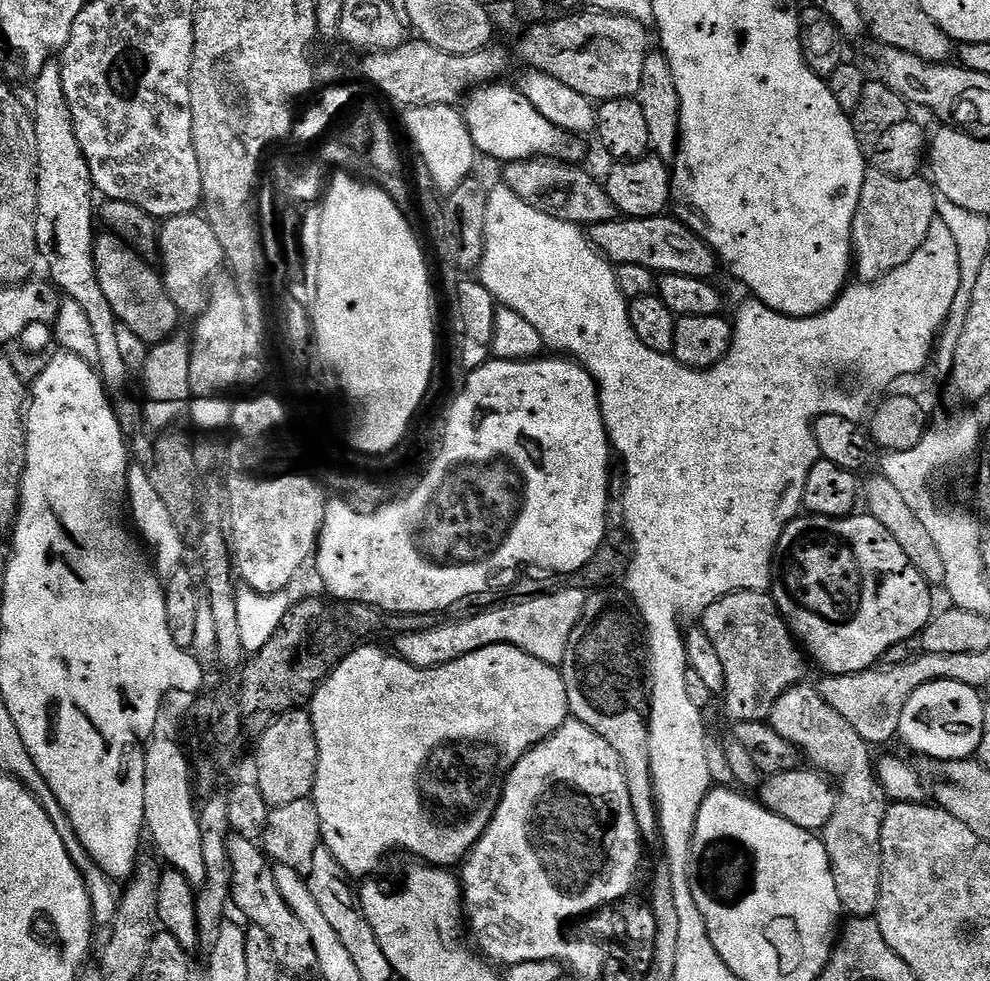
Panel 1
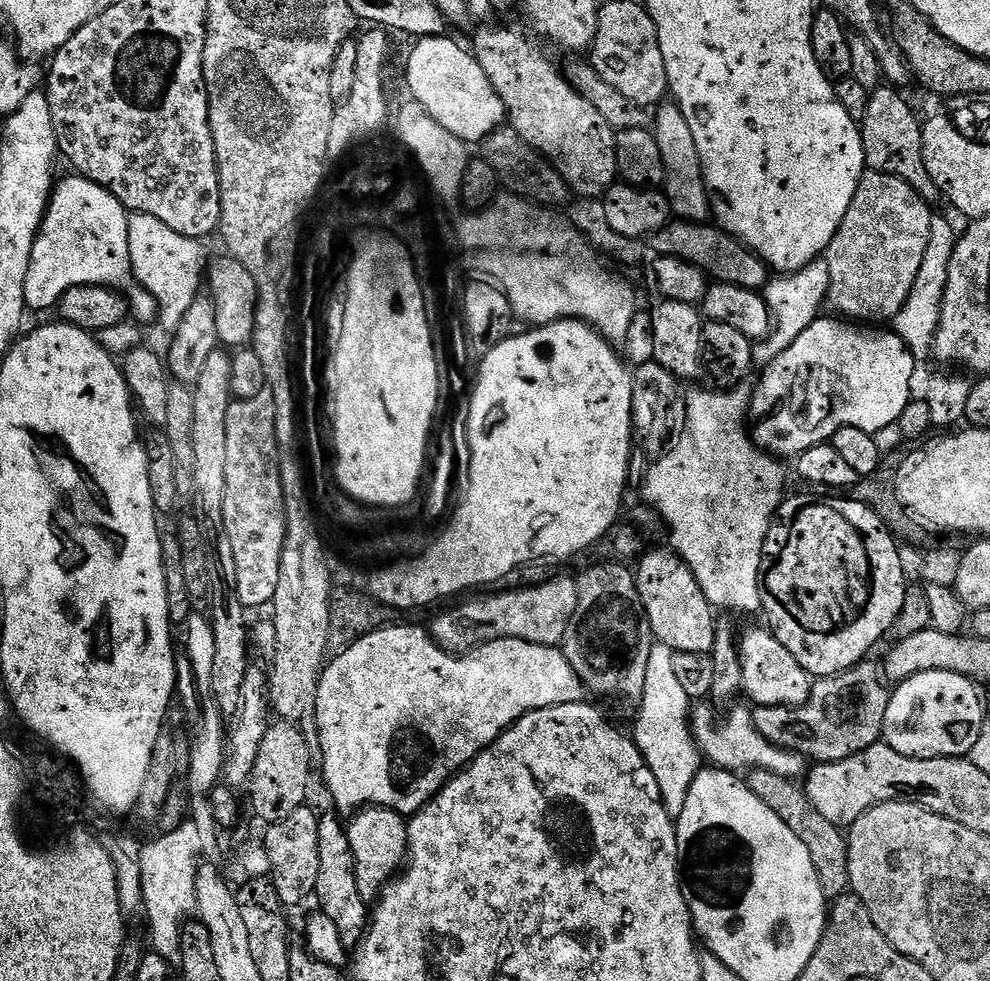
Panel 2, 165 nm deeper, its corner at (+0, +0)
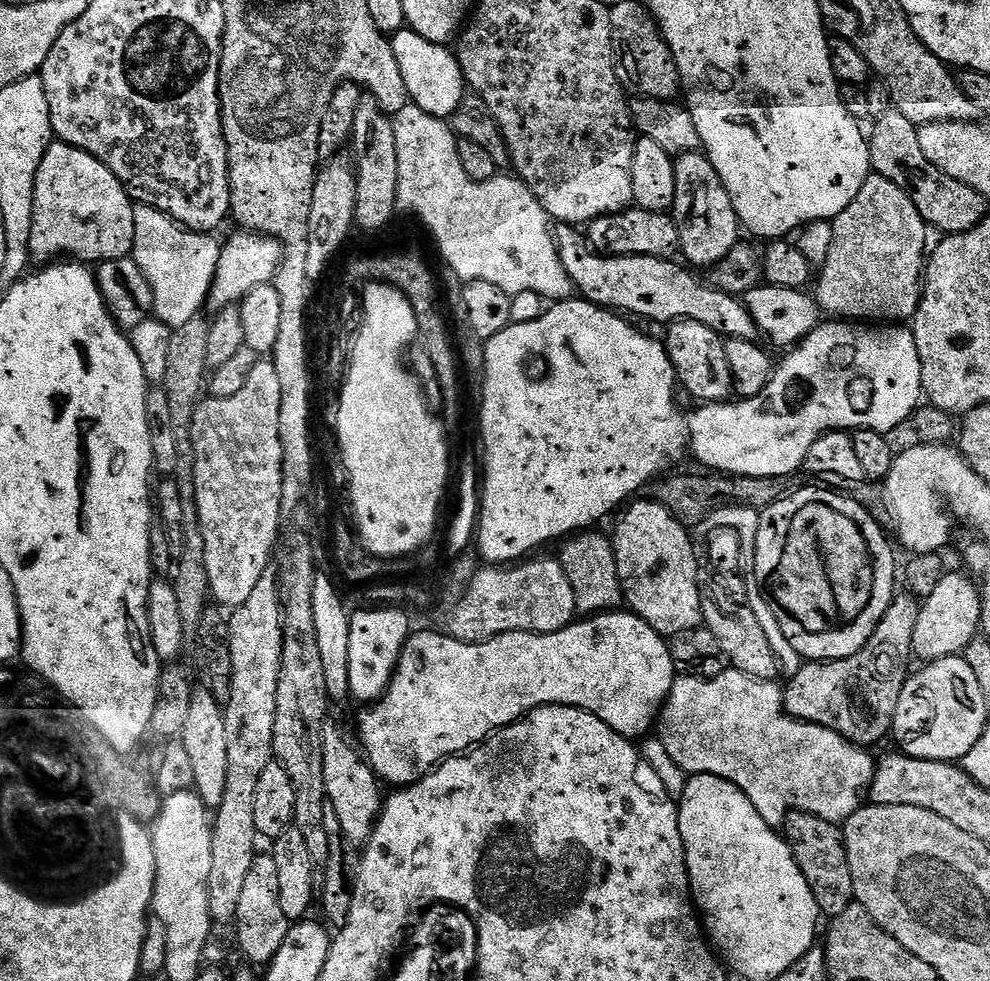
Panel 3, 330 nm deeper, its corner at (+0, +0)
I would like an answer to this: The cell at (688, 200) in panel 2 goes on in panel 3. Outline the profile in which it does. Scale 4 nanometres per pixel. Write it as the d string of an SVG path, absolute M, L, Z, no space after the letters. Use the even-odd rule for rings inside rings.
M703 151L684 152L681 156L675 157L675 161L674 206L670 215L678 226L680 252L682 256L689 260L687 263L693 269L701 270L700 268L705 268L705 270L711 270L715 268L718 262L722 262L726 258L726 254L730 254L730 250L734 250L736 244L741 243L742 225L734 210L734 202L726 190L726 186L722 186L722 178L718 178L718 170L714 170L714 166L709 162Z

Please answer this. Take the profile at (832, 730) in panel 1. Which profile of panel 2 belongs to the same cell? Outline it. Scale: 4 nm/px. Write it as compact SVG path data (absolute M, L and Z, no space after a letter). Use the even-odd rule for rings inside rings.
M767 627L748 628L738 640L740 649L740 660L743 680L743 695L748 695L753 705L756 706L776 706L778 708L800 708L812 696L812 686L814 677L800 665L798 658L794 658L794 654L790 654L790 650L786 650L786 646L782 646L782 642L778 642L778 638L772 635Z

